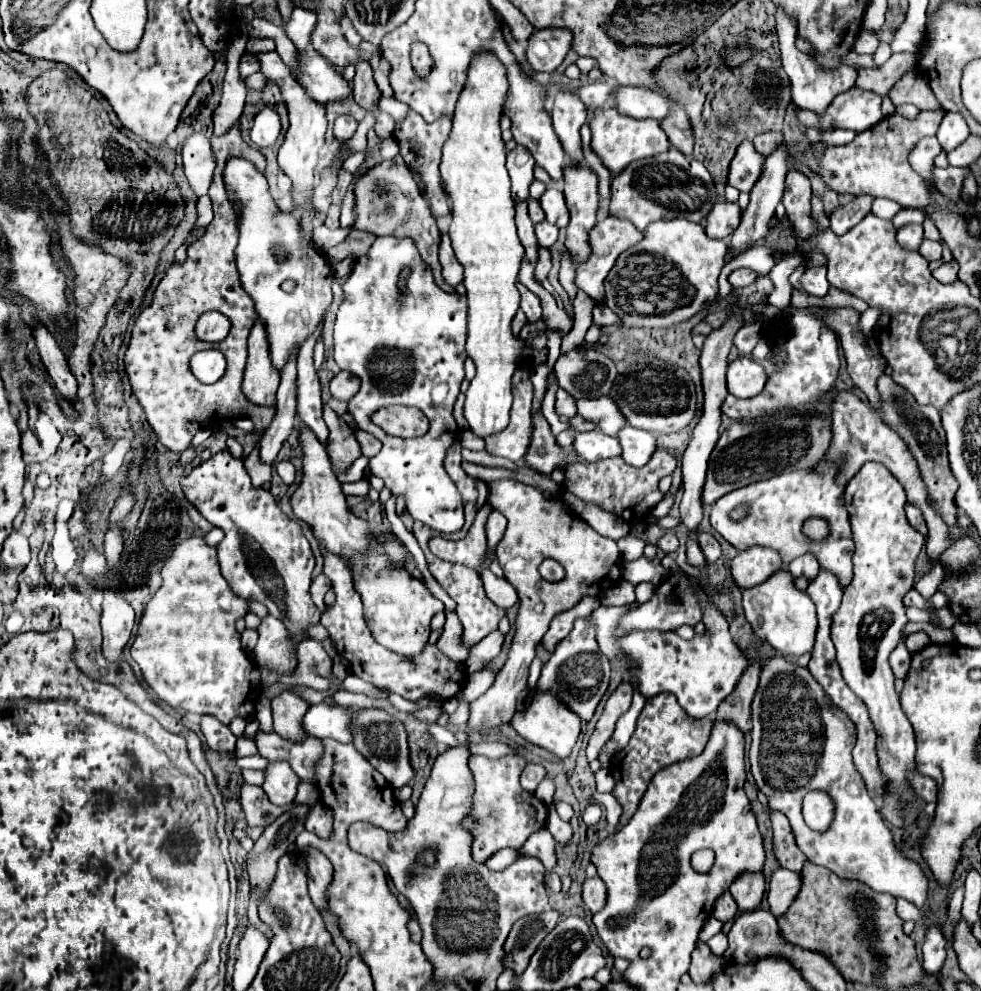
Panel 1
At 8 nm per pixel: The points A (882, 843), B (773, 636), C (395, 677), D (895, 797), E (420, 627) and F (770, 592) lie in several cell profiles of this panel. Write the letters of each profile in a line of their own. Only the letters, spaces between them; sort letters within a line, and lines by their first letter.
A
B F
C
D
E

